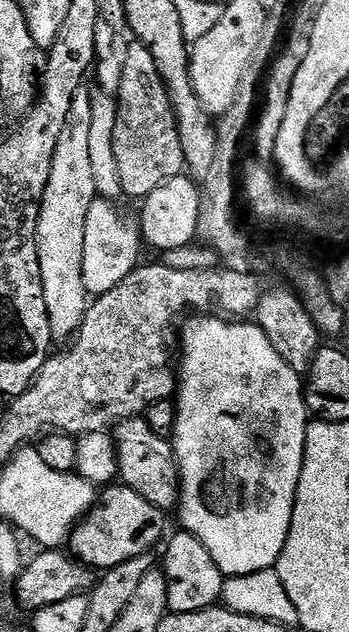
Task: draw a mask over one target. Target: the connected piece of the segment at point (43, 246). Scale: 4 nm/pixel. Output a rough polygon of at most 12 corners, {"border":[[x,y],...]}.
{"border":[[91,95],[70,102],[36,231],[56,342],[90,303],[82,282]]}

